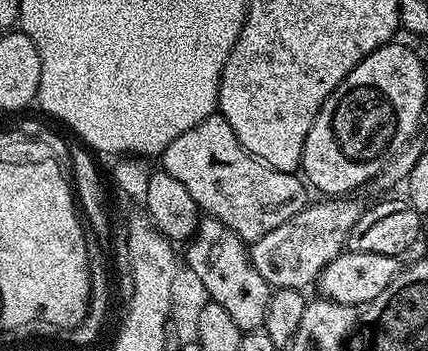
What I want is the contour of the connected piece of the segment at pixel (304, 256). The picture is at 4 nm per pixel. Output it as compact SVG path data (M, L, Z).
M341 195L336 199L329 199L326 205L306 204L305 208L300 209L295 215L291 215L291 219L287 219L283 223L279 223L279 227L275 227L275 231L267 231L267 235L263 235L250 246L250 257L252 265L259 275L263 275L263 279L273 289L300 289L308 290L308 285L312 286L317 278L321 276L323 267L327 267L327 263L331 263L331 259L335 259L346 248L351 233L351 227L355 227L355 219L359 219L363 208L362 202L349 201L348 196Z

